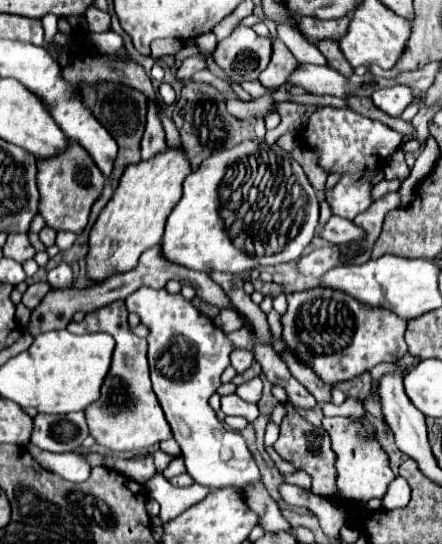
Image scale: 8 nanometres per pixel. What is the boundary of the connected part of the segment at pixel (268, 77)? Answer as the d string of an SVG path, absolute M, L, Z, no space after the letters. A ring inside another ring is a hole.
M273 40L273 56L269 66L259 74L259 82L263 86L271 86L271 88L279 88L287 82L289 74L295 70L295 66L299 66L297 58L289 52L289 48L281 42L281 40Z

